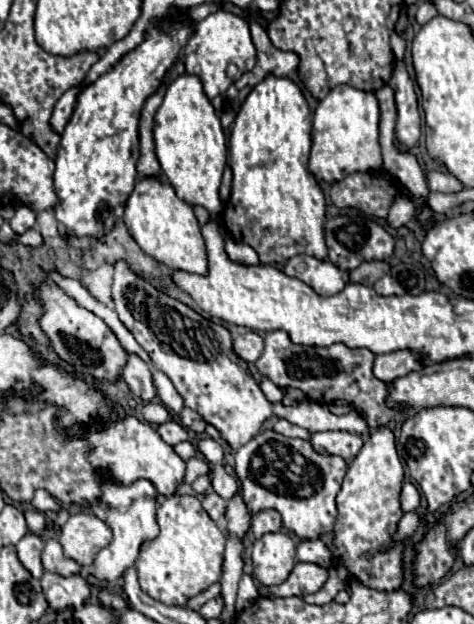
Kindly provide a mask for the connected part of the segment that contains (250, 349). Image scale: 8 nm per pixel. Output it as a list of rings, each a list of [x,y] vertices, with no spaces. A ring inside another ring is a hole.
[[[257,332],[241,334],[233,340],[235,354],[245,362],[255,362],[263,352],[263,338]]]

